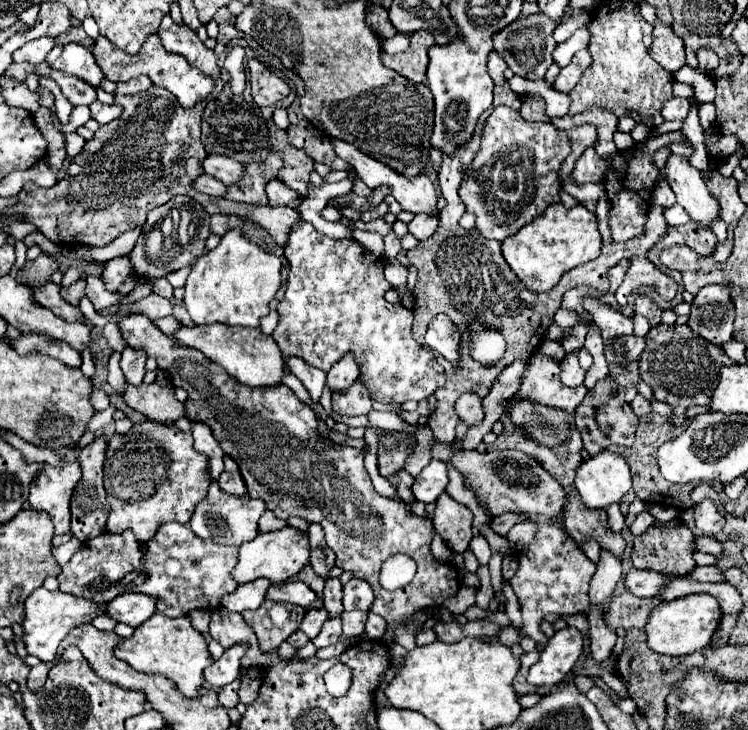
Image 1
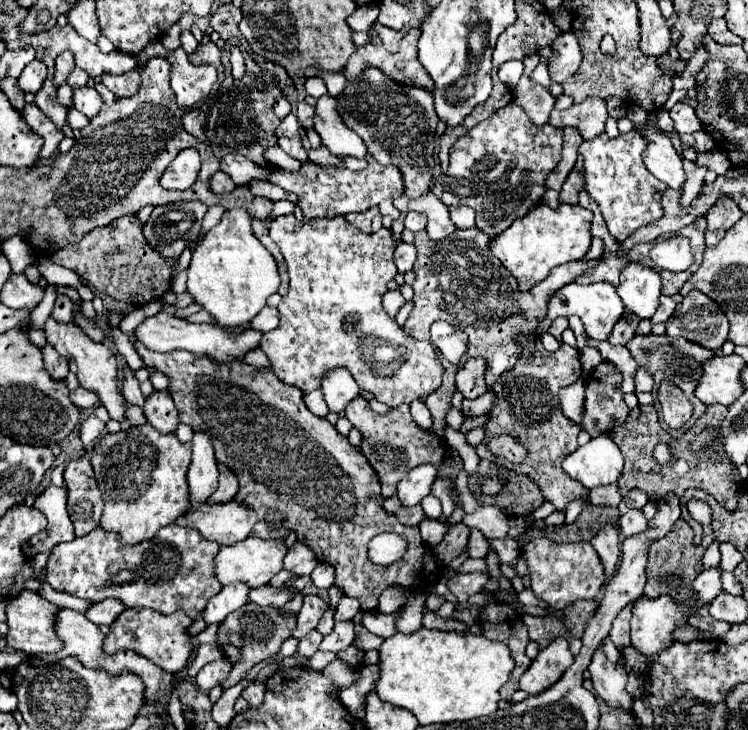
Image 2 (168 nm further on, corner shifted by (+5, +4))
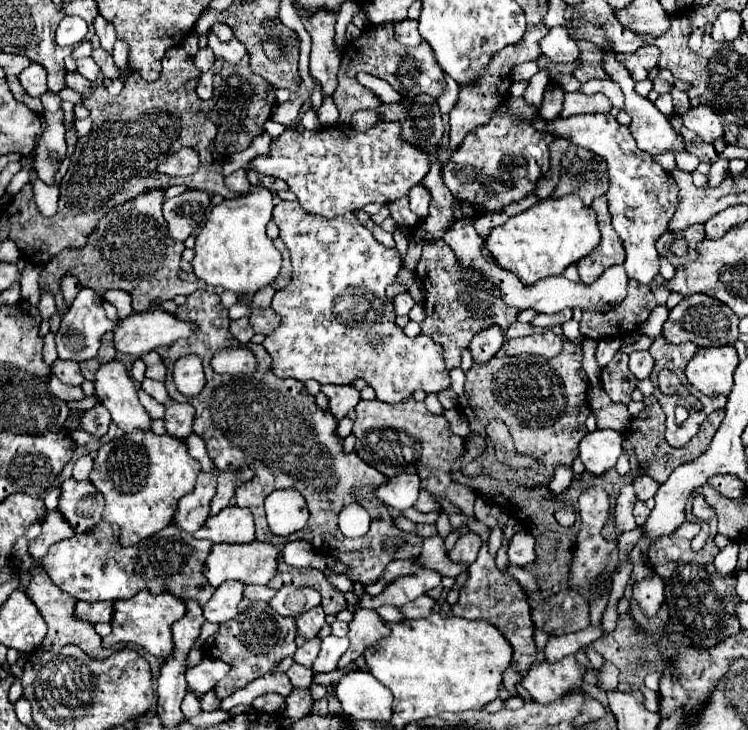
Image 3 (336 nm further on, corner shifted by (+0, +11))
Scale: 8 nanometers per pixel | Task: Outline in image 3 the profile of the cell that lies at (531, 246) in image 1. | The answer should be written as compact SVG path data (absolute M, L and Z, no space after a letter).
M566 195L562 199L544 199L520 215L510 217L504 225L494 227L486 237L486 249L500 267L516 273L524 285L534 285L542 277L562 275L564 269L600 245L596 213L584 207L580 197Z

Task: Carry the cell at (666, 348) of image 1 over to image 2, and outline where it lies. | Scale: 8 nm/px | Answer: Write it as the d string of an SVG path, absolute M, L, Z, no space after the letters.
M637 334L631 342L627 342L627 350L631 352L631 356L635 358L635 362L641 366L641 368L647 368L647 372L651 372L653 380L655 380L655 390L659 388L659 384L663 380L669 380L673 382L675 386L679 386L685 396L691 400L693 404L693 418L691 418L691 424L705 412L705 406L695 398L695 384L699 382L699 376L701 376L701 368L707 360L711 360L715 356L715 352L699 346L699 344L691 344L689 340L683 340L683 338L671 338L667 334L663 336L657 336L657 334Z

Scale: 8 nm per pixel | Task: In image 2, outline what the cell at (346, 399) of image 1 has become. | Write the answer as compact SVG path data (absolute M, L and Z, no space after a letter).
M357 396L355 400L351 400L351 404L347 404L347 408L343 412L345 412L345 418L349 418L351 424L357 430L361 430L361 434L363 434L363 442L359 448L365 454L365 458L369 460L369 464L375 468L375 472L379 474L379 482L381 482L385 498L395 494L399 480L403 480L403 476L407 476L407 472L411 472L415 466L425 464L425 462L439 466L445 458L445 452L447 452L445 440L437 438L429 430L421 430L411 420L407 404L381 416L371 410L369 402L363 396Z

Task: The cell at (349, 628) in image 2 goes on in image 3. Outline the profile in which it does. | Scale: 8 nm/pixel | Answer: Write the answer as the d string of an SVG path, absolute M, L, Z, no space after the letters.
M328 635L324 641L322 641L322 647L320 647L320 653L312 665L314 673L328 673L328 671L334 671L336 669L336 663L338 659L346 653L348 649L348 637L334 637L334 635Z

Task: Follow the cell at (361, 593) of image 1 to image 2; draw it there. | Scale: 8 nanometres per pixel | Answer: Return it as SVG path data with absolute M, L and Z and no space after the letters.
M343 596L337 606L335 618L337 620L351 620L351 618L355 618L357 612L359 612L359 600L355 600L351 596Z

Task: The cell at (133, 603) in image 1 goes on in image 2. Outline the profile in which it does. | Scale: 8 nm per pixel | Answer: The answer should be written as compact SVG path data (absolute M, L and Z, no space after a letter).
M103 600L103 602L99 602L99 604L93 604L93 606L85 612L85 616L87 616L91 622L95 622L97 626L99 626L99 624L113 624L113 622L117 620L117 616L119 616L125 608L127 608L127 606L119 604L119 600Z

